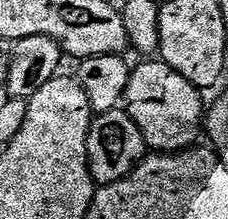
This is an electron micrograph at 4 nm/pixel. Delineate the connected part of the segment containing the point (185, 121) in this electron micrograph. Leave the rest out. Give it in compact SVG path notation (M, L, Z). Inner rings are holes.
M141 61L138 67L136 64L130 70L123 103L135 125L139 125L146 148L157 153L181 153L192 148L197 138L202 138L207 103L201 100L201 95L187 77L168 67L164 61Z

